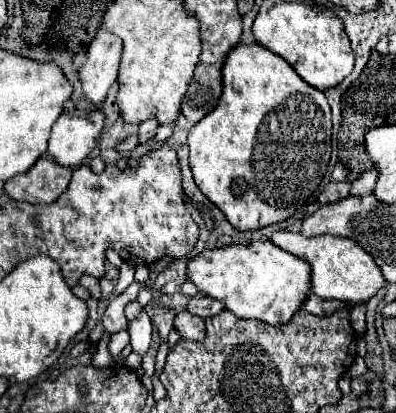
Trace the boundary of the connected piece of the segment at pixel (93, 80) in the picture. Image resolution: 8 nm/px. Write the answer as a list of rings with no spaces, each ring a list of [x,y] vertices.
[[[98,30],[94,40],[86,50],[86,62],[78,68],[78,80],[82,94],[88,102],[102,106],[110,86],[116,82],[118,64],[120,64],[122,42],[106,32]]]

